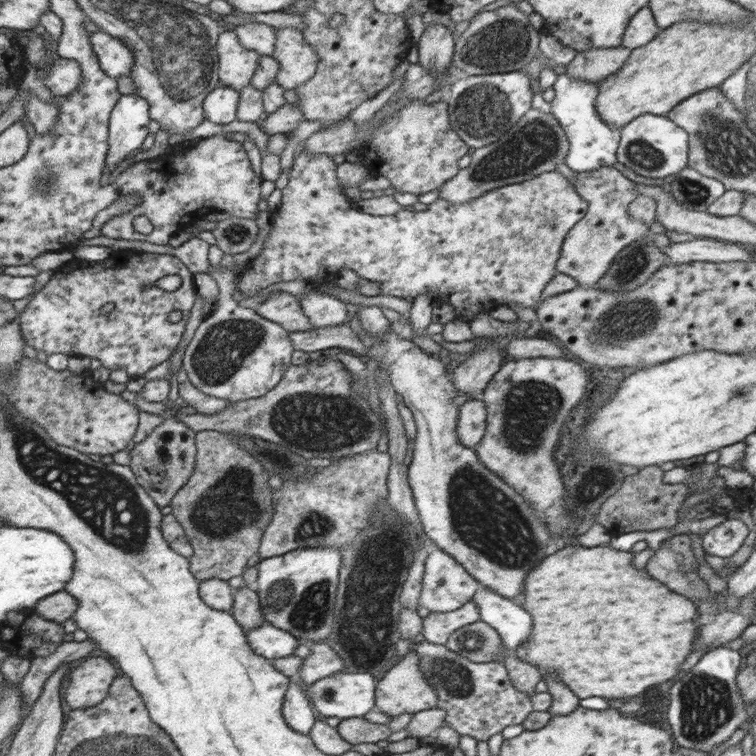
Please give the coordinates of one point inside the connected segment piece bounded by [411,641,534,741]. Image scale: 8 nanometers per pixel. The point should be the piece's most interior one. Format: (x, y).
(479, 700)

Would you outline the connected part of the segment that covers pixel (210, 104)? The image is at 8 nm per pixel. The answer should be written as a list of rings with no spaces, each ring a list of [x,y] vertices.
[[[218,82],[217,88],[205,96],[205,118],[214,124],[230,124],[236,120],[238,104],[239,92]]]

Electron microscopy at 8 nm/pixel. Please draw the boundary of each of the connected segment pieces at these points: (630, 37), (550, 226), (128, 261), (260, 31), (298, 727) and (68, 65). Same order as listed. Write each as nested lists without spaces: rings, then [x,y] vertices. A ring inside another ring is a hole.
[[[650,6],[640,9],[630,20],[623,35],[622,47],[634,49],[650,43],[661,32]]]
[[[305,149],[299,154],[296,154],[291,167],[288,184],[282,192],[283,196],[280,207],[272,212],[270,218],[270,236],[265,241],[260,254],[248,262],[248,270],[244,270],[236,278],[235,283],[232,285],[233,287],[250,297],[254,296],[262,288],[280,281],[305,280],[318,286],[326,281],[330,282],[342,268],[350,268],[350,270],[358,273],[360,278],[378,282],[384,296],[400,296],[400,298],[414,299],[420,294],[432,294],[432,298],[436,300],[436,305],[440,303],[449,304],[454,308],[456,318],[468,323],[478,314],[496,314],[502,304],[514,304],[514,306],[524,306],[524,308],[535,308],[540,302],[540,298],[542,298],[542,290],[556,276],[557,260],[560,258],[561,247],[568,235],[568,231],[579,220],[582,220],[582,217],[588,209],[586,200],[576,192],[575,188],[570,184],[570,181],[564,175],[560,175],[558,171],[554,170],[543,172],[534,178],[519,183],[512,183],[486,191],[484,194],[478,195],[478,197],[474,197],[474,199],[464,203],[451,203],[448,200],[442,199],[442,197],[438,197],[436,201],[429,205],[427,211],[408,211],[402,209],[396,214],[388,216],[371,215],[366,214],[366,212],[356,214],[354,212],[353,202],[342,193],[342,184],[340,184],[337,176],[337,166],[334,163],[333,156],[328,154],[318,154],[318,156],[314,154],[312,156]]]
[[[118,250],[114,252],[107,260],[90,262],[82,261],[78,258],[73,258],[69,263],[58,269],[51,276],[51,279],[48,280],[48,283],[40,289],[34,297],[26,305],[25,309],[21,314],[21,324],[23,328],[24,338],[29,345],[32,345],[34,349],[38,352],[43,350],[46,354],[51,355],[54,353],[62,353],[64,355],[72,356],[88,356],[91,359],[99,359],[103,364],[109,366],[111,370],[124,370],[128,373],[130,378],[138,378],[145,376],[146,372],[150,369],[162,364],[165,361],[173,360],[174,352],[176,347],[179,346],[181,338],[183,337],[187,322],[189,321],[190,310],[196,302],[196,296],[199,294],[196,292],[193,274],[189,271],[189,268],[178,258],[172,256],[168,253],[147,253],[147,252],[138,252],[136,250]],[[170,274],[176,274],[182,278],[182,284],[175,291],[169,292],[166,289],[161,289],[158,285],[153,285],[155,282],[160,282],[160,279],[165,279]],[[104,304],[114,304],[114,309],[108,313],[102,312],[102,306]],[[174,310],[180,310],[182,312],[182,318],[178,322],[171,322],[168,319],[168,314],[174,312]]]
[[[261,23],[242,24],[234,32],[244,48],[261,55],[271,55],[274,52],[276,36],[272,26]]]
[[[296,678],[290,680],[282,711],[286,725],[300,734],[309,734],[319,717],[306,696],[304,685]]]
[[[57,56],[49,66],[43,83],[53,97],[69,96],[83,82],[82,70],[76,60],[68,60]]]

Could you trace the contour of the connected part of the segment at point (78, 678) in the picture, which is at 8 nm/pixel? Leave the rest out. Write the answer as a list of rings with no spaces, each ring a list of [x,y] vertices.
[[[87,657],[76,662],[76,667],[72,668],[70,679],[68,679],[67,702],[66,706],[70,709],[81,709],[96,706],[100,701],[106,698],[108,691],[111,690],[111,684],[115,682],[116,668],[110,660],[104,657]]]

